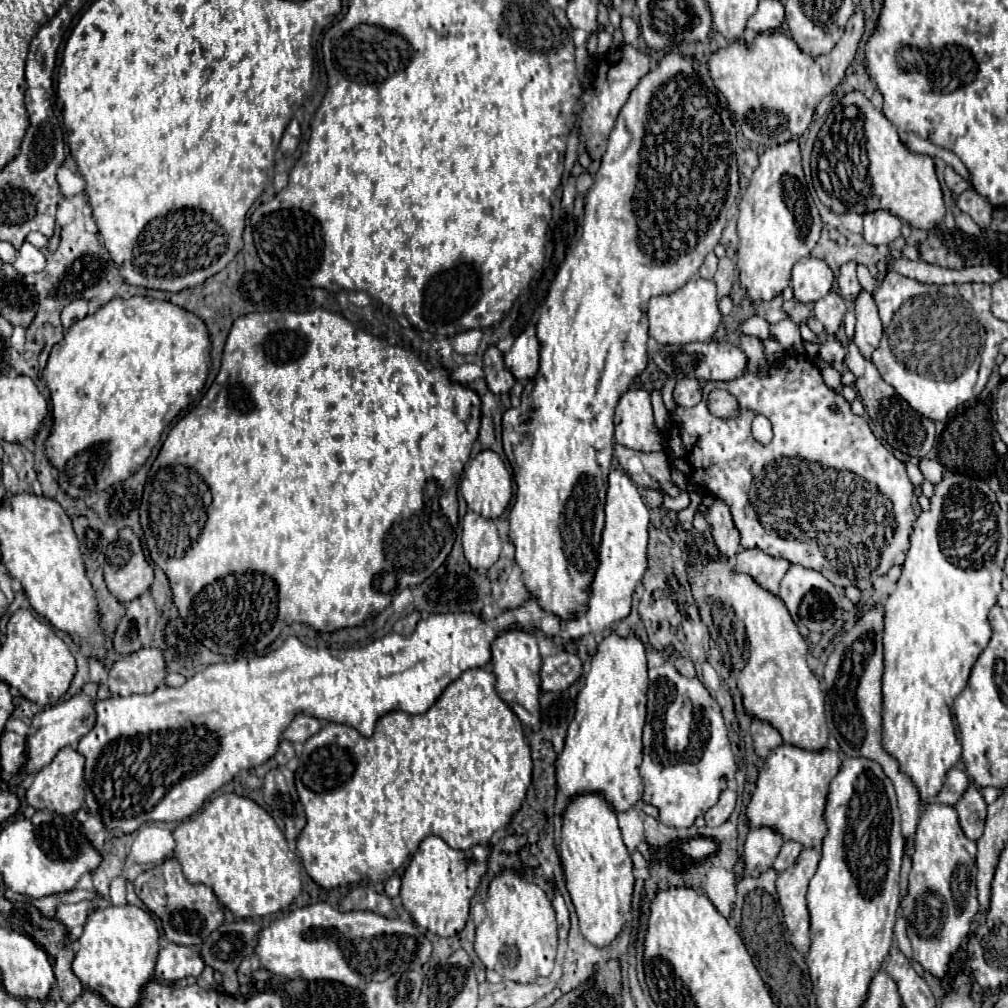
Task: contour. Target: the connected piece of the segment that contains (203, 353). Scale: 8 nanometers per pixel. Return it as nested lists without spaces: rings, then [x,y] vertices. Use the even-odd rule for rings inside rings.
[[[111,299],[93,315],[75,321],[63,341],[53,347],[43,371],[53,407],[53,431],[45,439],[45,455],[59,471],[59,487],[71,499],[85,499],[133,475],[149,459],[163,429],[191,405],[193,397],[201,395],[211,367],[209,351],[211,341],[205,323],[167,301]]]

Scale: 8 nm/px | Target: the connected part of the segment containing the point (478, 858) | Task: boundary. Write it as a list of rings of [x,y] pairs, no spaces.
[[[425,837],[413,855],[405,875],[401,877],[401,901],[409,911],[413,923],[439,937],[453,937],[461,933],[469,915],[469,901],[477,891],[481,877],[487,871],[487,845],[477,845],[467,851],[451,849],[441,837]]]

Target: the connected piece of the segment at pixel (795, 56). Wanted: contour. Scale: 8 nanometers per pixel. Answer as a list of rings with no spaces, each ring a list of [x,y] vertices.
[[[857,7],[837,47],[829,55],[817,59],[801,53],[795,41],[781,31],[759,33],[751,41],[739,39],[713,51],[707,61],[709,77],[713,87],[727,99],[737,131],[741,131],[747,141],[763,147],[787,143],[801,135],[811,123],[817,103],[841,83],[847,65],[854,60],[857,43],[863,35],[863,23],[865,13]]]

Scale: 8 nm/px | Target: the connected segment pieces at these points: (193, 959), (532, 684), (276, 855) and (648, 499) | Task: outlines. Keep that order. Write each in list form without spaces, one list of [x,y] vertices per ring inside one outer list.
[[[169,943],[165,949],[159,951],[155,977],[167,983],[173,983],[177,979],[183,979],[187,975],[201,975],[203,971],[203,959],[195,947]]]
[[[511,627],[497,635],[491,643],[491,665],[493,675],[497,679],[497,693],[499,697],[517,713],[523,727],[527,731],[539,729],[539,669],[541,669],[541,655],[537,649],[537,641],[533,633],[523,631],[521,627]]]
[[[235,793],[213,797],[191,821],[181,821],[173,831],[173,837],[175,857],[181,863],[187,881],[209,885],[219,903],[227,907],[235,917],[255,919],[273,915],[291,905],[301,893],[301,865],[295,853],[289,851],[283,831],[277,827],[271,815],[267,815],[255,801],[247,797],[239,797]]]
[[[649,489],[649,491],[645,491],[645,503],[649,505],[649,507],[661,507],[661,503],[663,503],[663,495],[665,495],[665,491],[663,489]]]

